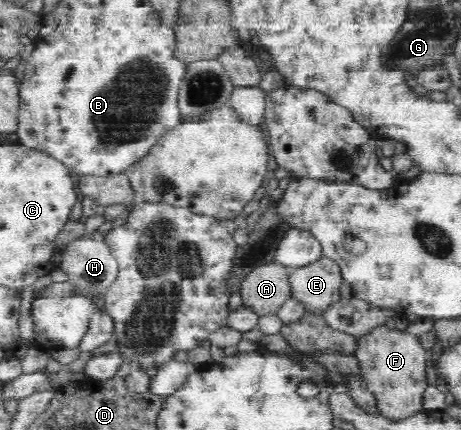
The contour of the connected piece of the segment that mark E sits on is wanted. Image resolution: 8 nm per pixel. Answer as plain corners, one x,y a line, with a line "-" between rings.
322,256
306,266
289,269
290,298
302,303
306,313
326,315
341,299
342,279
339,264

